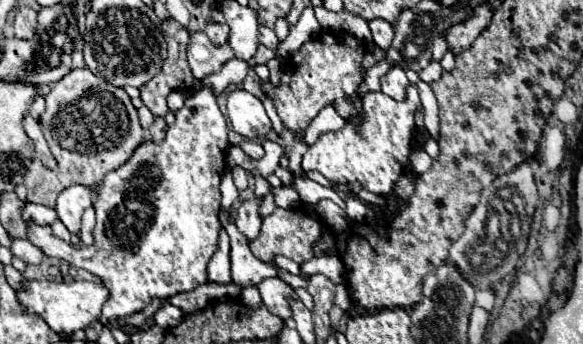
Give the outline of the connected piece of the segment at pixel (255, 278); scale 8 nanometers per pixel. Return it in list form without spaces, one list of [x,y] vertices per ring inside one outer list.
[[[233,222],[225,228],[229,238],[231,238],[231,280],[233,284],[247,288],[247,286],[257,286],[265,278],[277,276],[277,270],[267,266],[265,262],[257,260],[251,250],[249,242],[245,242],[245,236],[239,234],[237,226]]]

